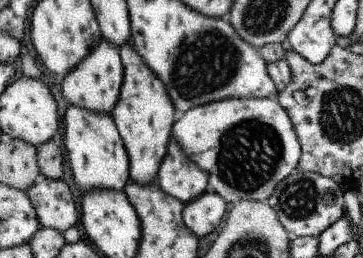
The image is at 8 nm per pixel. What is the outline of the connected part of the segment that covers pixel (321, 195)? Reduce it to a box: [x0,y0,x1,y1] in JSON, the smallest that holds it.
[266,171,346,238]

